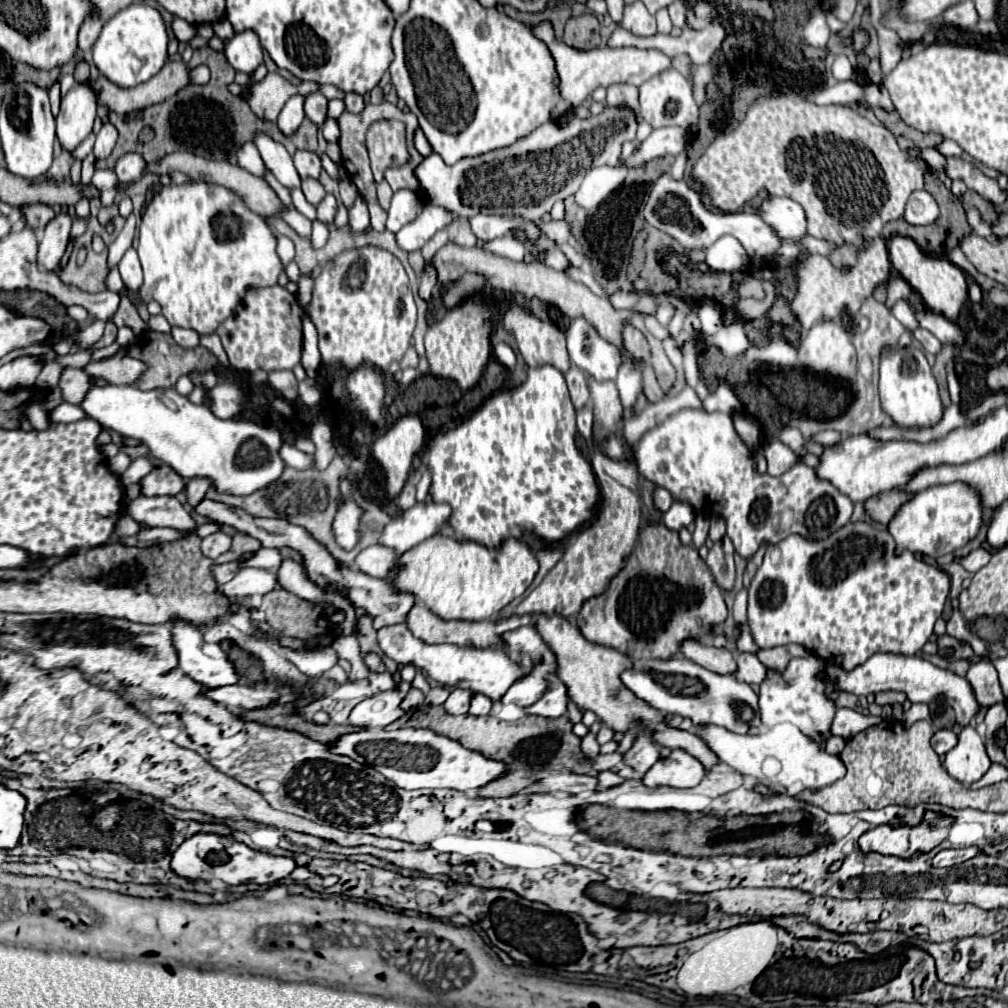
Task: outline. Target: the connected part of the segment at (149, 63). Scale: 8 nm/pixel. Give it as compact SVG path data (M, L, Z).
M144 2L120 10L100 32L94 44L94 64L114 84L130 88L148 82L168 60L168 26L162 14Z

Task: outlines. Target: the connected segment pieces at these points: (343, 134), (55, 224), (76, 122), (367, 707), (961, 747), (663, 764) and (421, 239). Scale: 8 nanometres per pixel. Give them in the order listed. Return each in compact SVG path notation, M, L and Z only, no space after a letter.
M382 102L382 104L378 104L378 106L374 106L374 104L368 104L366 108L364 108L364 112L360 112L360 114L350 114L350 112L344 112L340 118L338 118L338 124L340 124L340 148L342 148L342 164L344 164L344 168L348 170L348 174L350 174L350 178L352 178L352 182L358 186L358 192L360 192L360 196L366 200L366 204L368 204L368 210L370 210L370 226L376 230L376 232L384 232L386 230L385 223L387 219L387 214L380 208L380 204L378 204L378 198L376 198L376 182L374 182L374 178L372 178L372 170L370 170L370 160L368 160L368 150L366 150L366 142L364 142L364 138L366 138L366 132L368 132L368 128L370 128L370 124L372 122L376 122L376 120L402 120L404 124L406 124L406 140L408 140L408 152L410 152L410 156L412 156L412 160L406 164L408 168L412 166L416 166L420 160L422 160L422 156L416 152L416 148L412 146L412 134L414 134L414 130L416 130L416 126L418 126L418 120L414 118L414 114L412 112L408 112L408 114L404 114L398 106L394 106L394 104L390 104L390 102Z
M58 212L46 226L44 236L38 244L38 268L52 270L64 256L66 244L70 240L72 216L68 212Z
M78 82L62 98L60 114L56 116L56 134L58 134L58 140L60 140L64 150L74 150L92 132L92 124L96 118L96 106L98 106L98 98L88 82Z
M398 690L374 694L362 700L352 710L348 724L358 728L386 728L388 724L392 724L404 714L400 702L402 702L402 694Z
M964 726L958 734L958 744L944 756L944 766L948 774L962 784L972 784L980 780L990 764L992 762L986 754L984 742L974 726Z
M672 750L672 754L664 760L658 760L644 776L644 784L650 788L656 786L672 786L672 788L692 788L696 786L706 768L686 750Z
M428 204L416 222L404 226L396 234L396 240L406 252L420 250L440 228L446 226L446 222L450 222L450 218L454 218L452 212Z

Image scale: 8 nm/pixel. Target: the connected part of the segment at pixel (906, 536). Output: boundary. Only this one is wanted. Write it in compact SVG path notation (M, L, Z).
M952 482L946 486L934 486L930 490L916 492L888 524L890 534L896 540L898 550L920 552L924 556L940 558L964 548L972 542L984 526L982 496L966 482Z

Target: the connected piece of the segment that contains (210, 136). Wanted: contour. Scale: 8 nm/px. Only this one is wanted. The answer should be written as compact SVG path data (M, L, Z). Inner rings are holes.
M206 46L206 48L196 48L194 56L202 56L202 62L206 66L210 66L210 70L214 74L210 84L188 86L186 90L182 90L174 98L166 100L164 104L144 108L142 112L138 112L138 116L134 120L124 120L124 116L116 116L116 114L110 116L110 120L114 122L114 126L118 128L118 134L120 134L118 136L118 156L126 154L126 152L138 152L144 156L146 162L154 162L160 156L170 154L174 150L188 150L188 152L204 156L204 158L226 160L230 154L234 154L238 150L238 146L252 140L254 132L268 134L276 142L282 142L286 146L286 150L290 150L290 154L294 154L296 146L292 144L290 136L282 134L282 130L276 124L258 118L242 98L230 94L228 84L234 82L234 70L226 62L222 52L216 52L210 46ZM212 66L222 66L222 68L212 68ZM144 126L150 126L156 132L154 140L148 144L142 144L138 140L138 132Z

